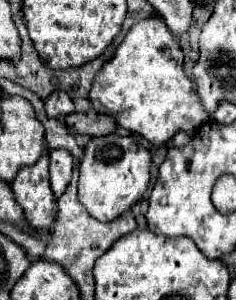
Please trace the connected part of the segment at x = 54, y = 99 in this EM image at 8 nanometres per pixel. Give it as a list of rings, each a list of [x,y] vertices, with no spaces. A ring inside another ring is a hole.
[[[55,92],[55,96],[45,98],[45,110],[49,118],[65,118],[75,112],[75,106],[65,92]]]

